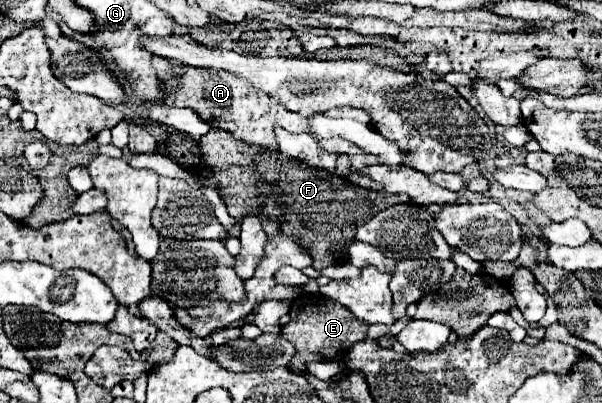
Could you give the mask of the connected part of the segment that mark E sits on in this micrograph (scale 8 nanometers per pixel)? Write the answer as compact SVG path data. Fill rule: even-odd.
M301 293L301 297L297 297L289 309L289 317L291 321L281 329L281 335L291 341L297 349L297 355L291 361L291 369L301 373L305 371L305 361L313 359L313 361L323 361L323 359L345 359L351 345L361 341L369 329L369 325L365 325L363 321L359 321L357 317L353 317L353 313L349 313L349 309L345 309L343 305L339 305L337 301L329 299L329 297L321 297L317 295L309 295L309 293Z

